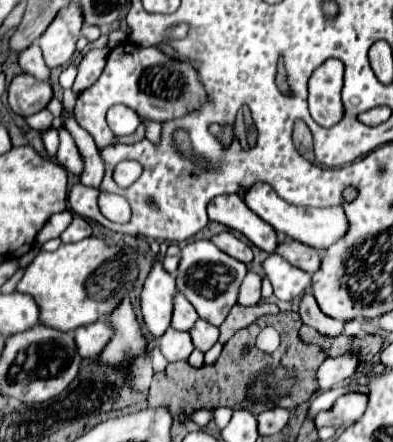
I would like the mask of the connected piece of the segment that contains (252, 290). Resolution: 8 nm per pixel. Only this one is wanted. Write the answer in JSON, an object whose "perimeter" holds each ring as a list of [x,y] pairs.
{"perimeter":[[[249,272],[239,288],[239,298],[237,302],[243,306],[253,306],[261,300],[261,276],[257,272]]]}

